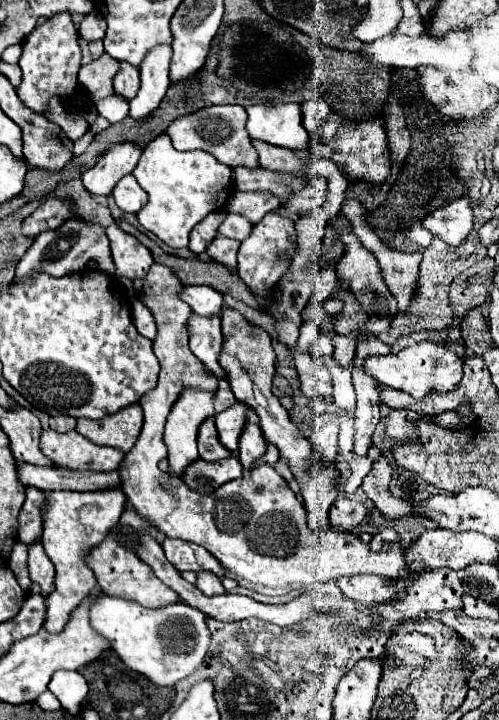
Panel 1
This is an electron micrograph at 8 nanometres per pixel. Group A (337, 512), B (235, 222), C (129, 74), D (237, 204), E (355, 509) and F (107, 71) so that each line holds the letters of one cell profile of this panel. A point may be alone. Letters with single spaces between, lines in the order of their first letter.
A E
B
C
D
F

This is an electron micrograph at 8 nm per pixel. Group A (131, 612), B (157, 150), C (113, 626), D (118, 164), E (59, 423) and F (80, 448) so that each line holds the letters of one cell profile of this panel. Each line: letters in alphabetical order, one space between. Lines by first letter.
A C
B
D
E
F

